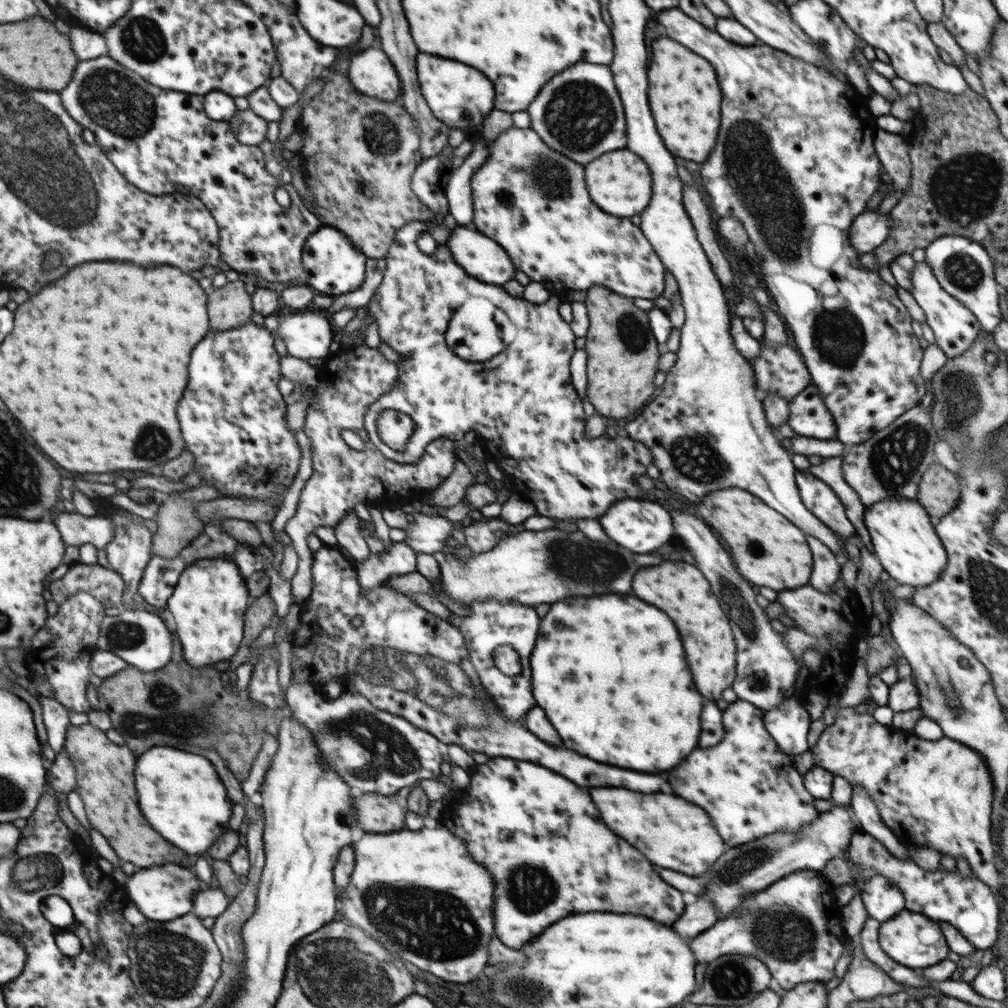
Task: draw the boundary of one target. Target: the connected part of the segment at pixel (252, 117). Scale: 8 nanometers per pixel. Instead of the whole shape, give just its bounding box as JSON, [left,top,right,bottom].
[229,108,268,147]

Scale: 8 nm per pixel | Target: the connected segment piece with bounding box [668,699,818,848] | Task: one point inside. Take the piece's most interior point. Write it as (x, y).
(749, 789)

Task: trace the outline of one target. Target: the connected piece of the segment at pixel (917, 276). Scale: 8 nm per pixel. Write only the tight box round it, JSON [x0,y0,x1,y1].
[910,262,982,358]

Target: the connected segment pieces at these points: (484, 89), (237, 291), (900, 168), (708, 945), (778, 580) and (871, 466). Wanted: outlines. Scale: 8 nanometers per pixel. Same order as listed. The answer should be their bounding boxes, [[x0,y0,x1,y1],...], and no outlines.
[[415,51,496,129],[210,280,252,332],[875,129,911,193],[690,870,849,991],[694,488,813,591],[842,405,937,507]]

